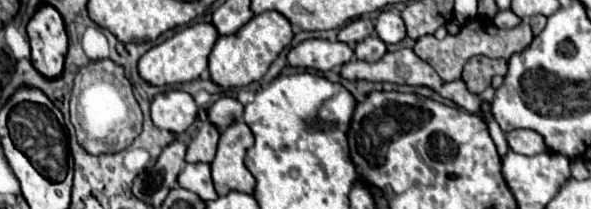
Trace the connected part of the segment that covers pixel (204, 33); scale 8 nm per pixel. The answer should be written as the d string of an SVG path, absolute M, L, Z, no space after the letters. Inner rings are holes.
M195 23L181 31L177 31L167 41L151 47L141 59L139 59L139 77L149 85L175 85L175 83L187 83L199 79L199 75L207 69L207 57L217 41L217 31L211 23Z

